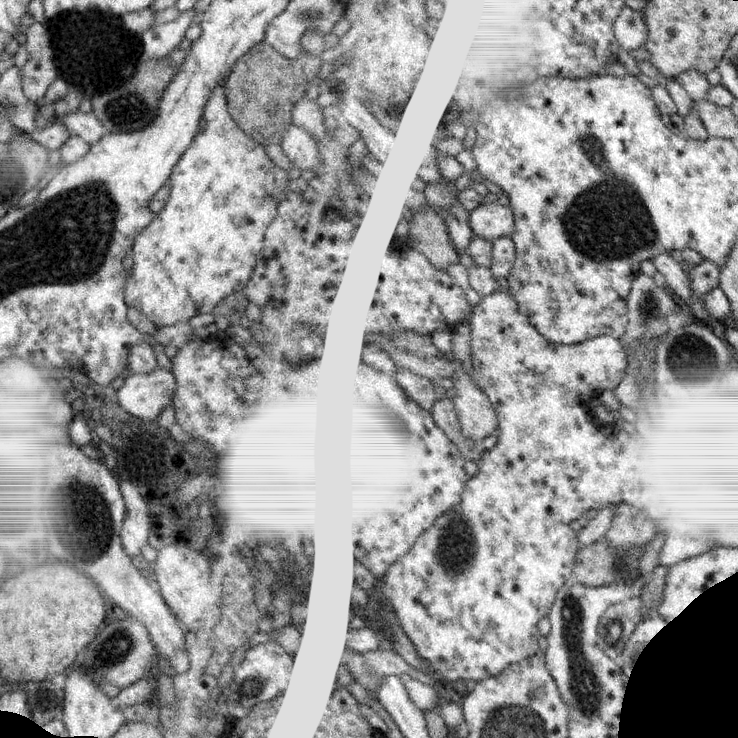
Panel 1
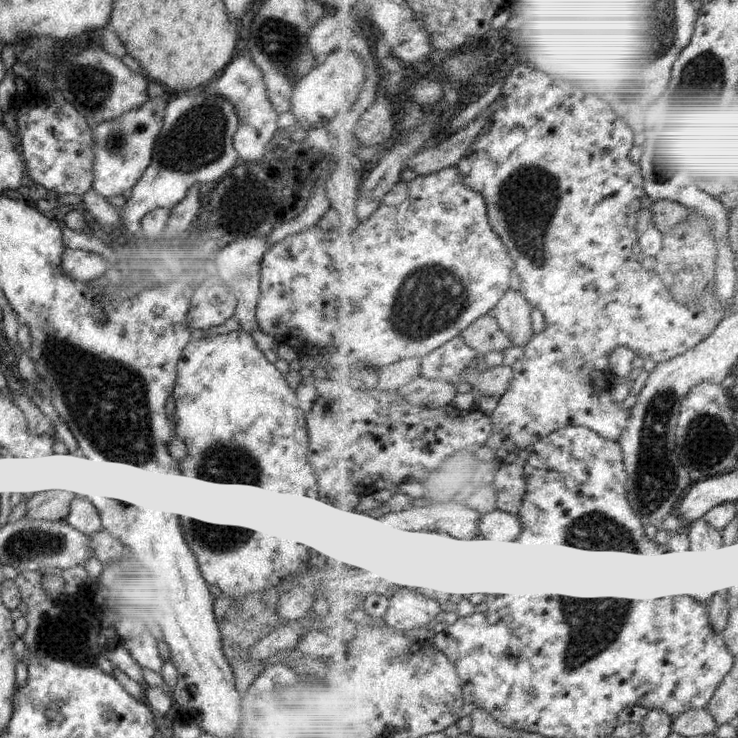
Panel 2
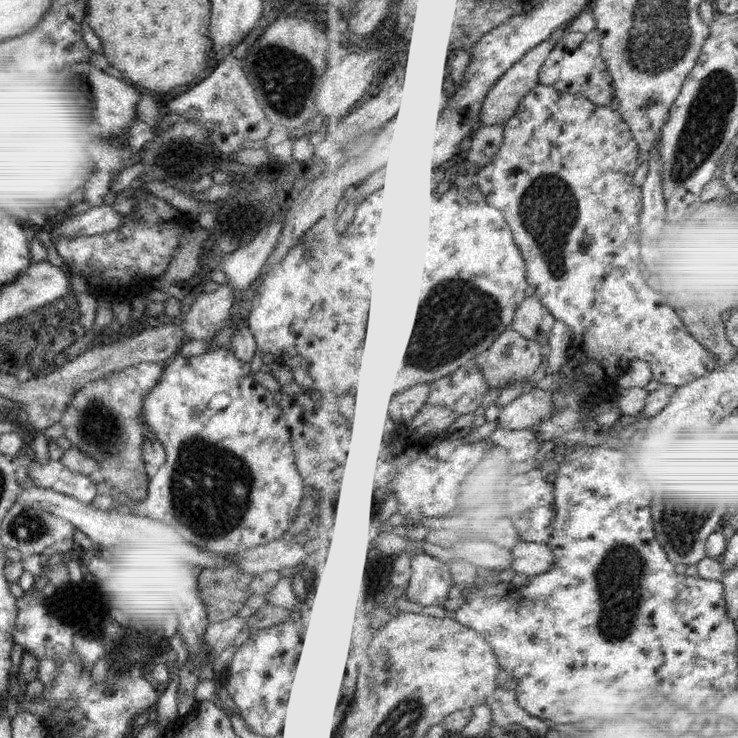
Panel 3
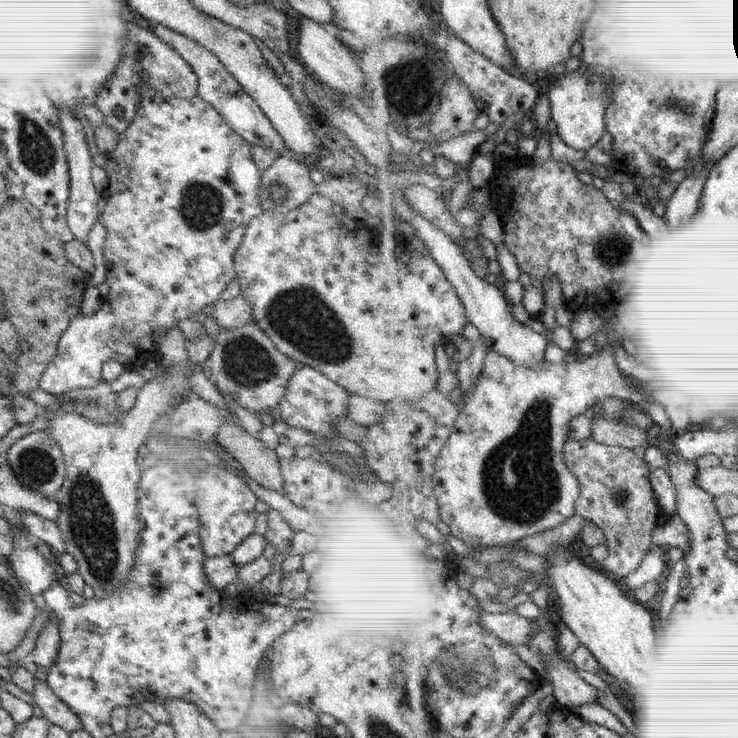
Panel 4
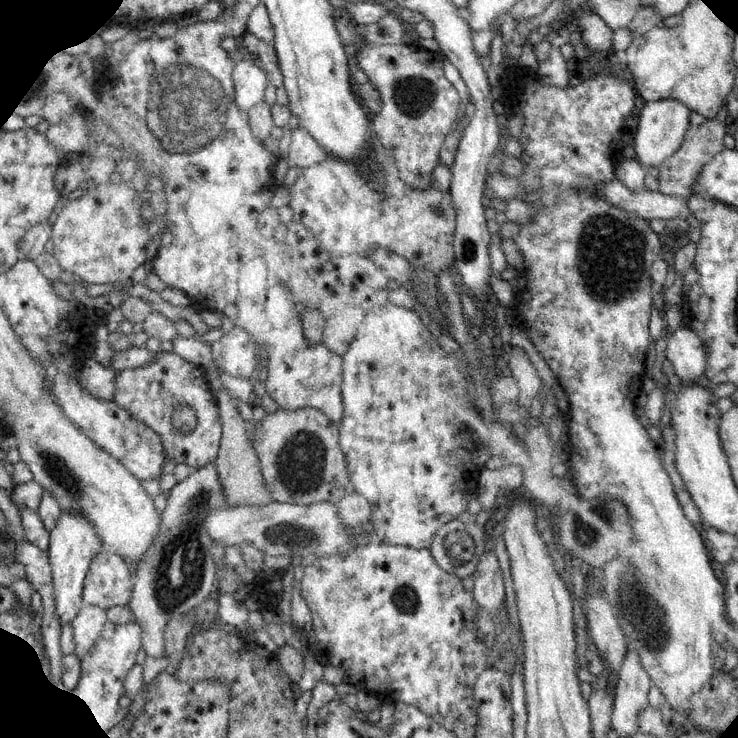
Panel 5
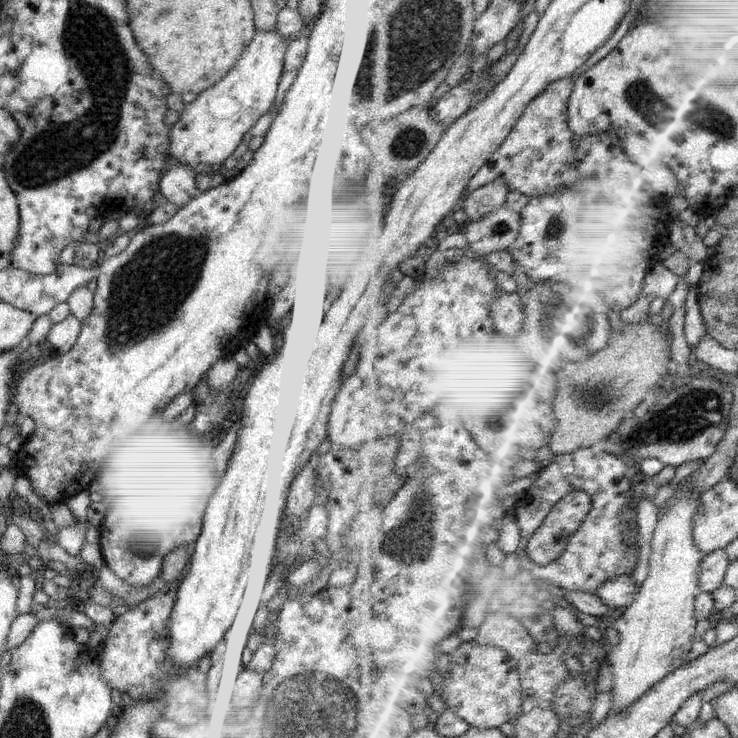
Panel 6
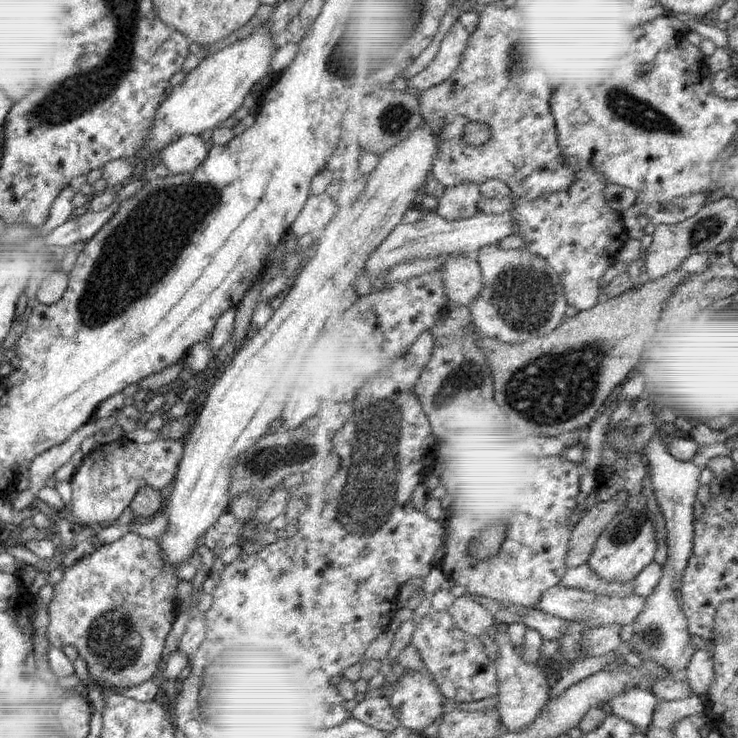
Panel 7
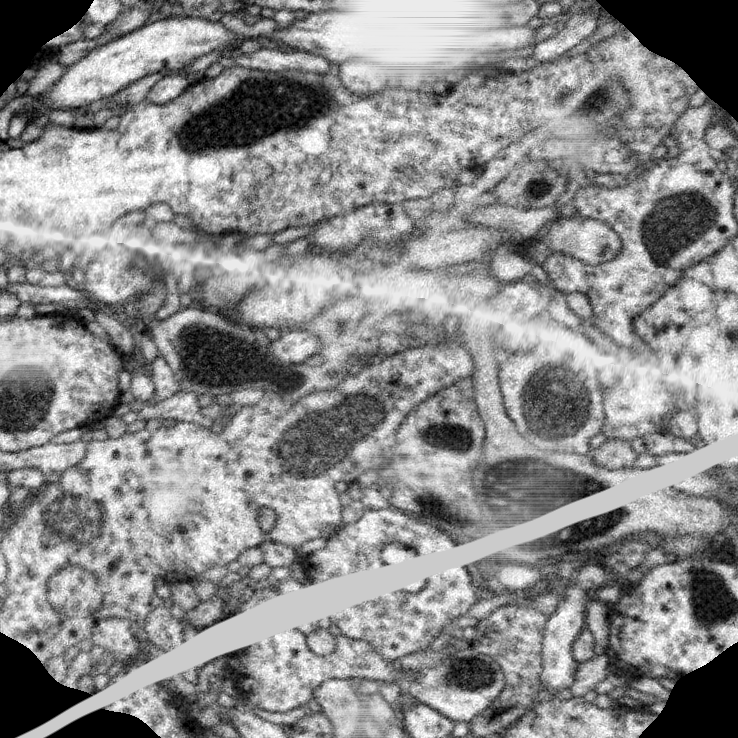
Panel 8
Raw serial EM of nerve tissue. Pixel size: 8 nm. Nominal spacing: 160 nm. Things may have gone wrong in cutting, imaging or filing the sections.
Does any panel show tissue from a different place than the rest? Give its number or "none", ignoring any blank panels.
none

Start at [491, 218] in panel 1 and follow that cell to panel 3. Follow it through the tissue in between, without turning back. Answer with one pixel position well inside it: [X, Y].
[532, 559]

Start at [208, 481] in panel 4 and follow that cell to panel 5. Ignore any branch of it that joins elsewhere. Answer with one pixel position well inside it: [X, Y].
[147, 395]

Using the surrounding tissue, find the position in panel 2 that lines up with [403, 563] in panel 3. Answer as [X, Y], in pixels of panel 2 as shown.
[387, 587]

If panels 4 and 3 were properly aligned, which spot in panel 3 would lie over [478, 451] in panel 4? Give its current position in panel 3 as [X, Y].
[250, 455]

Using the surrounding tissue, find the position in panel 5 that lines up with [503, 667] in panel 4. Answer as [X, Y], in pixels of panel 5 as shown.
[208, 84]

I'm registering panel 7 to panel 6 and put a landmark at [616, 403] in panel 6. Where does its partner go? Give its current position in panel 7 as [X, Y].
[557, 410]

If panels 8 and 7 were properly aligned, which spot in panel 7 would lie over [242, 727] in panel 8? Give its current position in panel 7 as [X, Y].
[470, 732]

